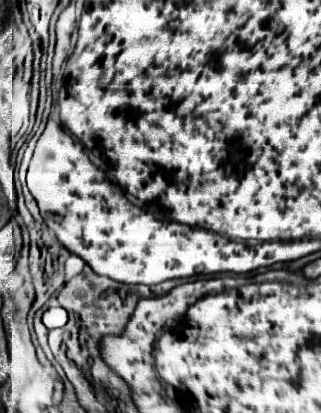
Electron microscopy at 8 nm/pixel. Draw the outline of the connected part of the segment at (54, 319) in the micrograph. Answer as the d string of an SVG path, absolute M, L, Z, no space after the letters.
M59 305L55 307L49 307L45 313L43 313L43 323L47 329L57 329L57 327L63 327L67 323L67 311Z

